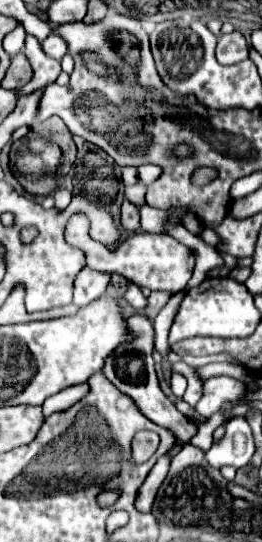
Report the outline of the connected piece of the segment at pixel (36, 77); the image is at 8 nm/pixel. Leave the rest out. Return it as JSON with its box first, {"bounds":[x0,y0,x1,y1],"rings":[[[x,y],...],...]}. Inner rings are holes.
{"bounds":[17,36,61,98],"rings":[[[27,36],[27,42],[25,42],[25,48],[23,48],[25,56],[29,58],[31,66],[33,66],[33,78],[29,84],[25,84],[23,88],[19,88],[17,92],[17,98],[21,96],[27,96],[31,92],[37,92],[37,90],[45,90],[49,84],[53,84],[61,72],[61,66],[57,60],[45,56],[45,52],[39,48],[39,42],[37,38],[33,36]]]}

